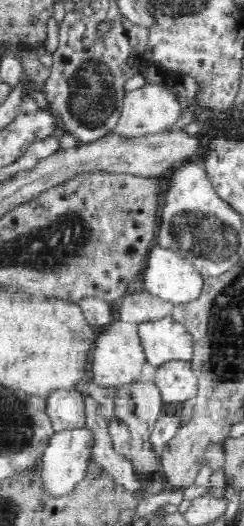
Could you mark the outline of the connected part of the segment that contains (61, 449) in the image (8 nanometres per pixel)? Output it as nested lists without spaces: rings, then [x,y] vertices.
[[[76,428],[71,431],[55,432],[41,459],[41,489],[44,495],[53,499],[65,497],[75,489],[75,485],[83,479],[87,469],[87,459],[92,439],[86,429]]]

